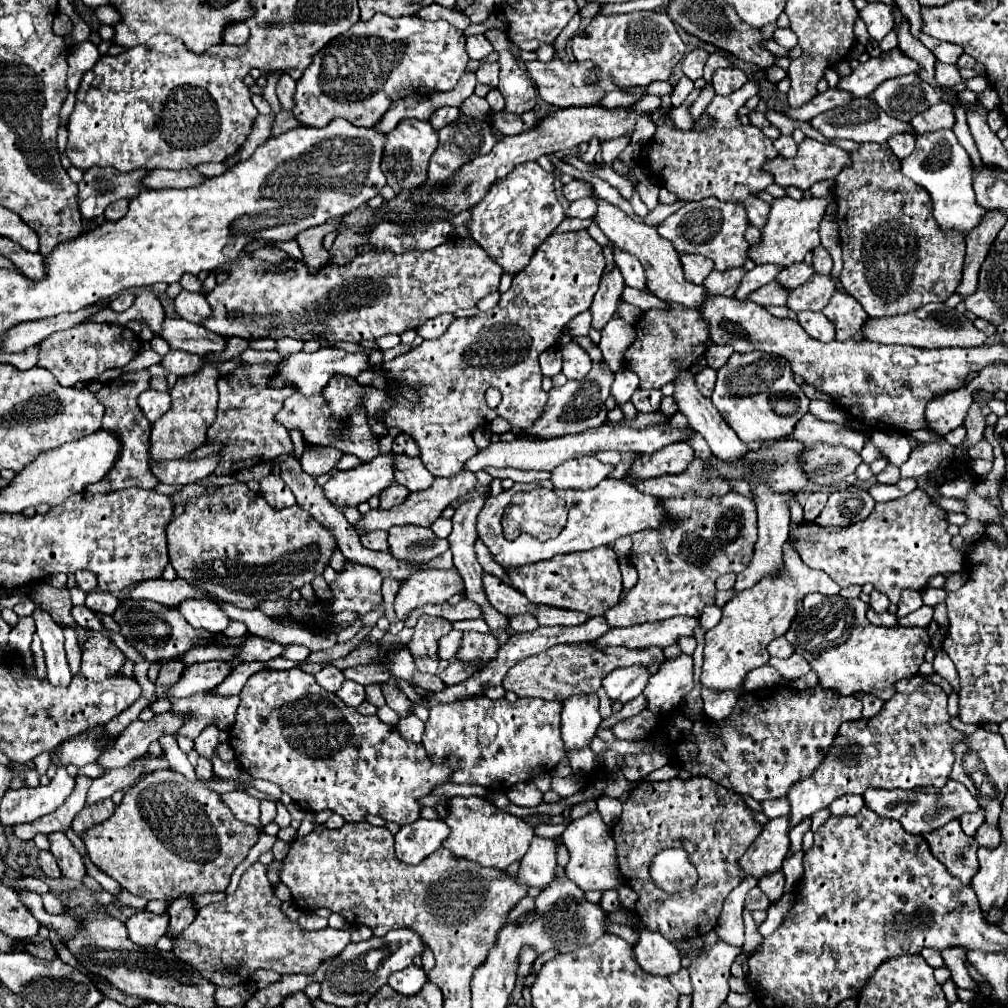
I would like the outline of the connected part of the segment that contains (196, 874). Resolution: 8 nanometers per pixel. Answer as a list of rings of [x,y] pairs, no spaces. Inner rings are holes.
[[[156,770],[130,788],[114,816],[90,828],[82,836],[88,856],[96,868],[122,884],[128,892],[146,900],[168,900],[178,894],[206,894],[222,892],[236,866],[248,856],[258,840],[258,830],[232,816],[220,796],[202,784],[188,782],[176,770]]]

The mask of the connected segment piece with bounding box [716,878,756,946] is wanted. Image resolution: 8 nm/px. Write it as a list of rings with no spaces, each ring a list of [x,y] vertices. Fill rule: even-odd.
[[[746,878],[740,882],[740,886],[728,894],[722,914],[718,918],[718,926],[716,932],[718,936],[734,946],[742,946],[744,944],[744,922],[742,922],[742,910],[744,910],[744,898],[748,894],[750,888],[756,886],[754,878]]]

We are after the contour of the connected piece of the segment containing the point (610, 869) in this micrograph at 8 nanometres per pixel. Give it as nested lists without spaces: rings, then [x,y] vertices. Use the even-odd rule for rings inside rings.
[[[592,810],[586,816],[572,820],[560,838],[570,852],[570,862],[566,864],[566,876],[574,884],[582,886],[582,890],[610,890],[624,884],[624,878],[616,862],[616,844],[612,840],[610,826],[604,824],[598,810]]]

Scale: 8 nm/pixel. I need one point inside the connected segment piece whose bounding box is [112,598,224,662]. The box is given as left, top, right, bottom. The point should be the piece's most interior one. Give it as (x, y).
(158, 632)

